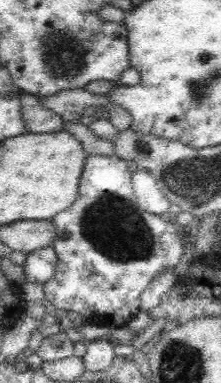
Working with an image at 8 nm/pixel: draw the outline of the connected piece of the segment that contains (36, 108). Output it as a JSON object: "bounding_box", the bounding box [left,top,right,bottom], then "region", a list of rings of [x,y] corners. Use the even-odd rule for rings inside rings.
{"bounding_box":[18,92,63,133],"region":[[[18,92],[20,107],[22,108],[22,120],[26,125],[26,132],[32,133],[56,133],[63,130],[60,115],[46,109],[42,102],[28,93]]]}

